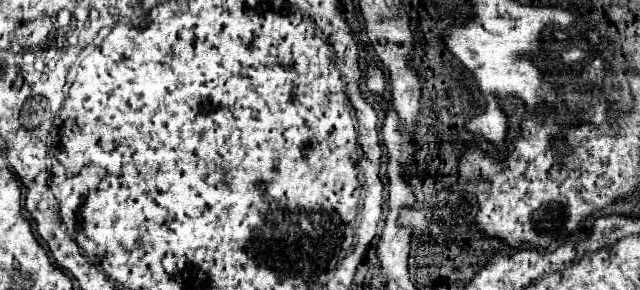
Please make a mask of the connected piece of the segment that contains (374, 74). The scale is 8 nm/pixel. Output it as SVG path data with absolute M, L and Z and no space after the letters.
M368 65L368 89L376 95L380 95L386 87L386 79L384 79L384 73L380 69L376 69L376 65Z

